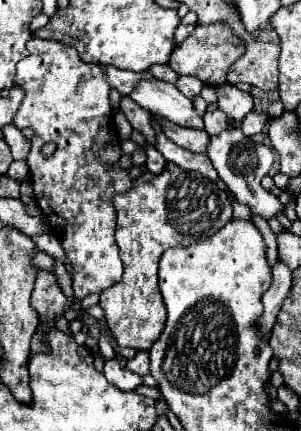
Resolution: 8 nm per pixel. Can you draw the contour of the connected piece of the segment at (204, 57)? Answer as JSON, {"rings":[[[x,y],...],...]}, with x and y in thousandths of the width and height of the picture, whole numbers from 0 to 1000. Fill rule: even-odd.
{"rings":[[[754,53],[654,58],[648,72],[608,100],[595,100],[588,114],[575,118],[561,155],[575,165],[588,165],[595,174],[648,174],[681,197],[714,202],[714,197],[748,193],[748,174],[754,174],[767,146],[781,146],[807,128],[807,118],[814,118],[807,95],[781,77],[767,77]]]}

